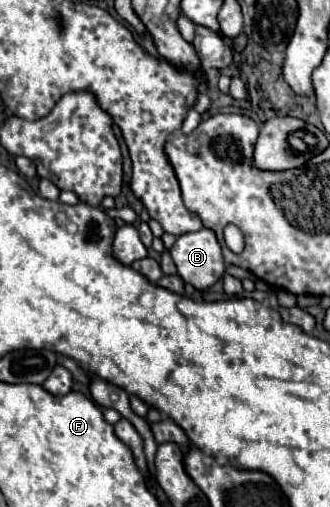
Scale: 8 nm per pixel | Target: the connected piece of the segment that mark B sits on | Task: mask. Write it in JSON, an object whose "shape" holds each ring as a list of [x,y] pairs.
{"shape":[[[209,228],[181,234],[169,250],[179,276],[197,290],[213,286],[225,272],[217,236]]]}

